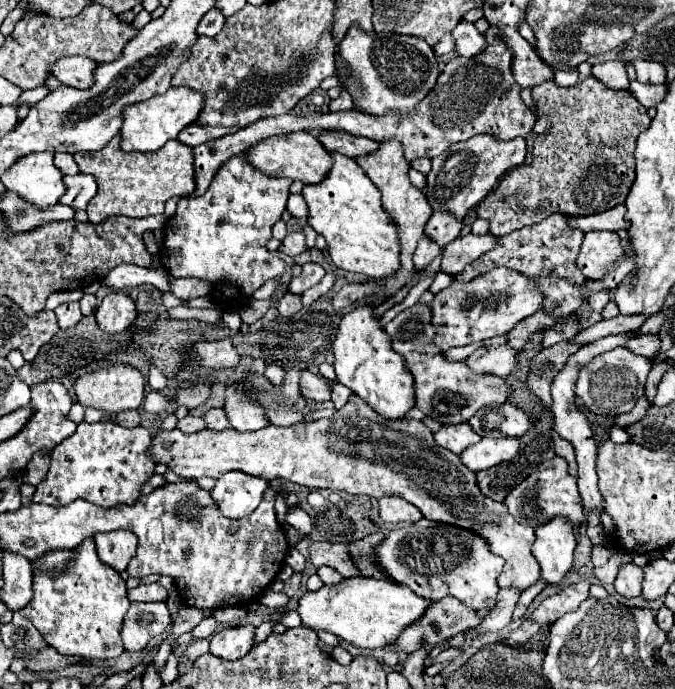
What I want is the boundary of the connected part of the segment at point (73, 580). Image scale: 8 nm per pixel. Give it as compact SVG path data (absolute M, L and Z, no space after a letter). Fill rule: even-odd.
M85 539L77 549L79 549L79 553L69 563L65 573L35 573L35 583L33 583L35 595L33 595L31 603L25 609L21 609L19 613L23 617L31 619L31 623L43 635L47 645L55 647L61 655L79 655L79 657L87 657L87 659L115 659L125 651L125 647L121 643L121 625L123 625L125 613L131 605L127 601L125 581L121 579L121 575L115 569L111 569L109 565L103 565L99 561L93 539Z

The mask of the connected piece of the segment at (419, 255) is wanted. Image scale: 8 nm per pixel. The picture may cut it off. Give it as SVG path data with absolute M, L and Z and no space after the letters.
M423 235L423 239L419 239L419 245L415 249L415 255L413 255L413 263L417 269L425 269L437 255L439 255L441 247L435 245L435 241L429 241L427 235Z

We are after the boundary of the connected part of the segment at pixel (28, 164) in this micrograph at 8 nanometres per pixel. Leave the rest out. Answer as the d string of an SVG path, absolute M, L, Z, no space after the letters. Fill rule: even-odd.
M51 151L19 157L19 161L3 173L3 183L9 191L19 193L25 201L41 209L59 203L59 197L65 193L63 175L55 169Z

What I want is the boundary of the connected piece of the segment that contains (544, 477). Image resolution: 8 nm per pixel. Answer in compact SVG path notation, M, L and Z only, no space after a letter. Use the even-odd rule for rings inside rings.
M553 457L549 461L543 461L523 483L519 483L507 499L503 501L511 515L521 521L523 525L529 525L537 529L539 525L547 523L555 515L563 515L571 521L571 525L581 525L583 521L583 507L579 505L579 491L577 491L577 477L571 477L567 473L567 461L563 457Z

